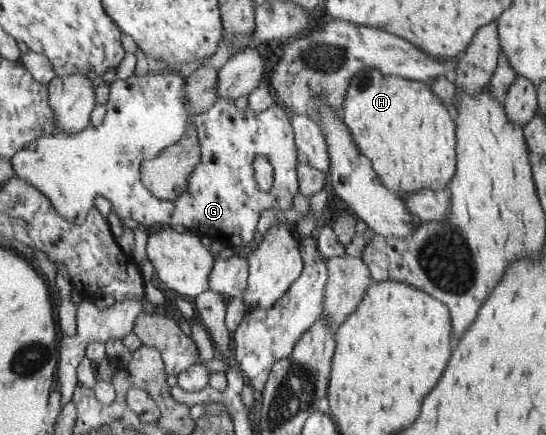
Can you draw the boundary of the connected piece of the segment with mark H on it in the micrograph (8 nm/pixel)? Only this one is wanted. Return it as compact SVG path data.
M367 67L351 79L343 116L357 146L371 159L382 183L393 193L404 198L405 195L423 189L445 189L451 178L454 178L453 170L457 170L457 156L456 152L453 152L453 144L456 144L453 122L442 98L433 92L431 82L384 75L379 69Z

